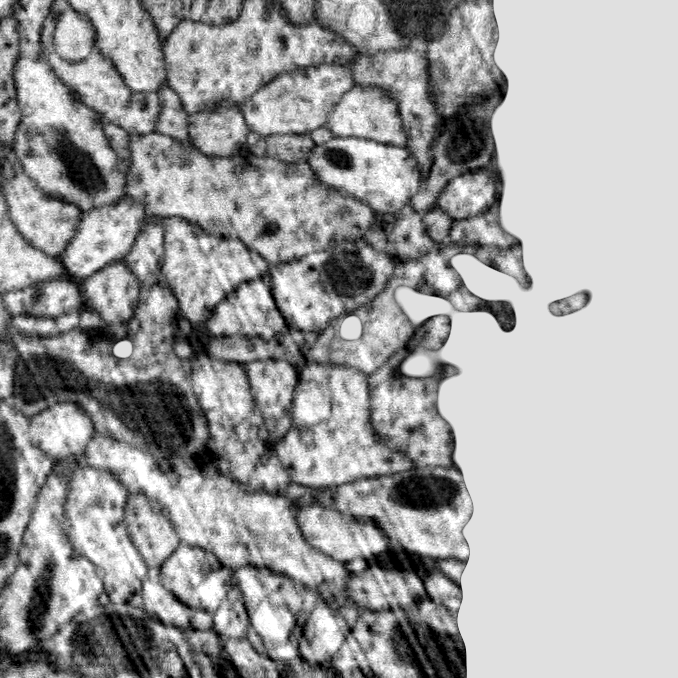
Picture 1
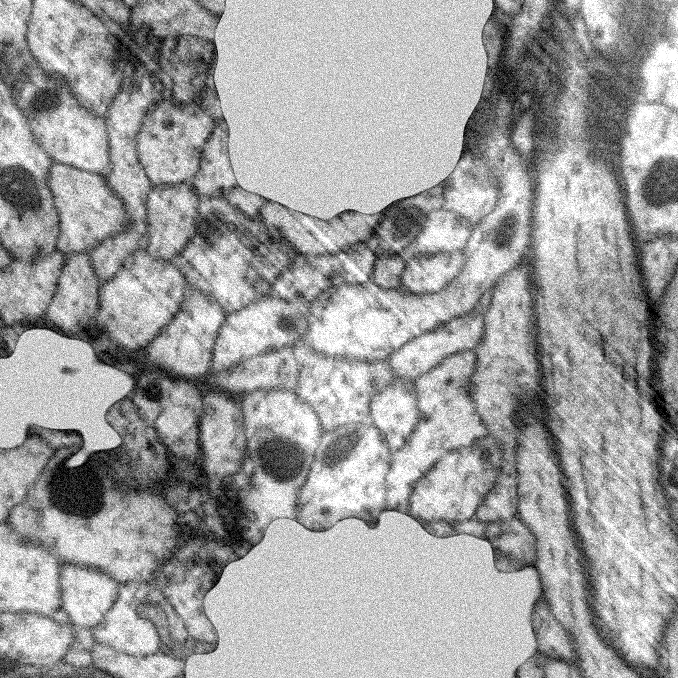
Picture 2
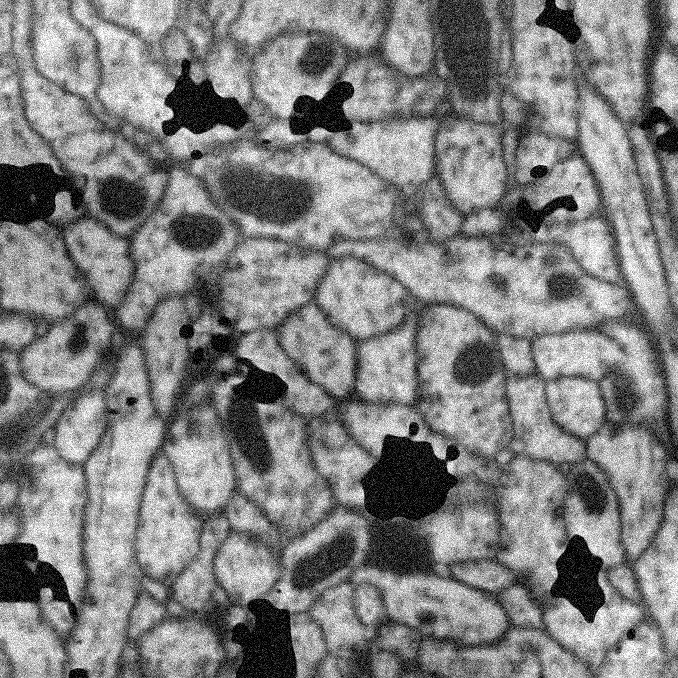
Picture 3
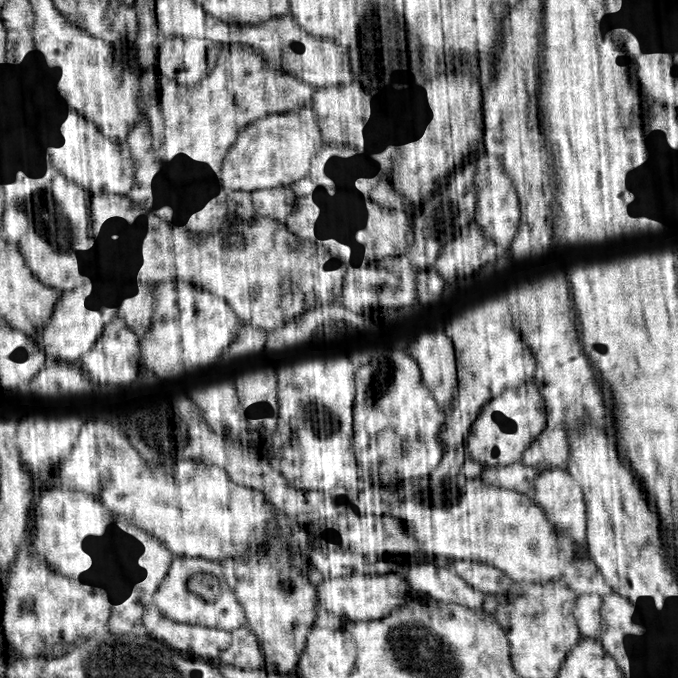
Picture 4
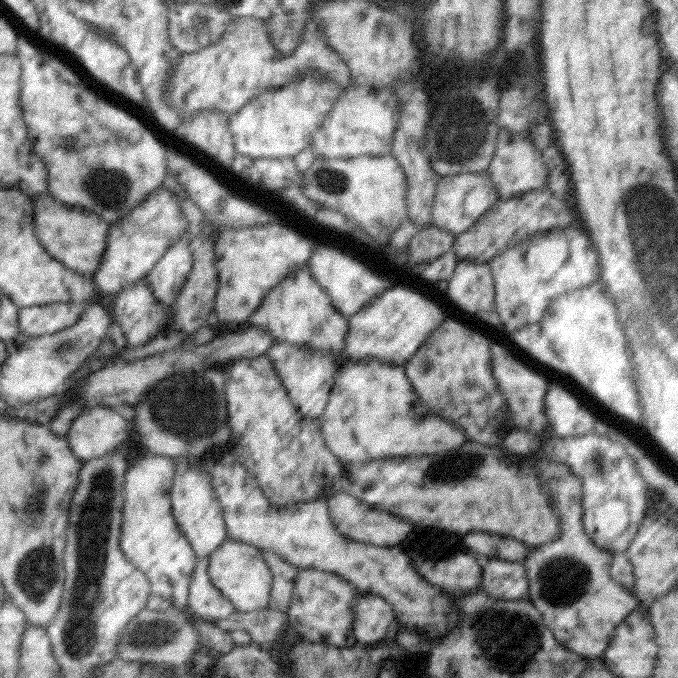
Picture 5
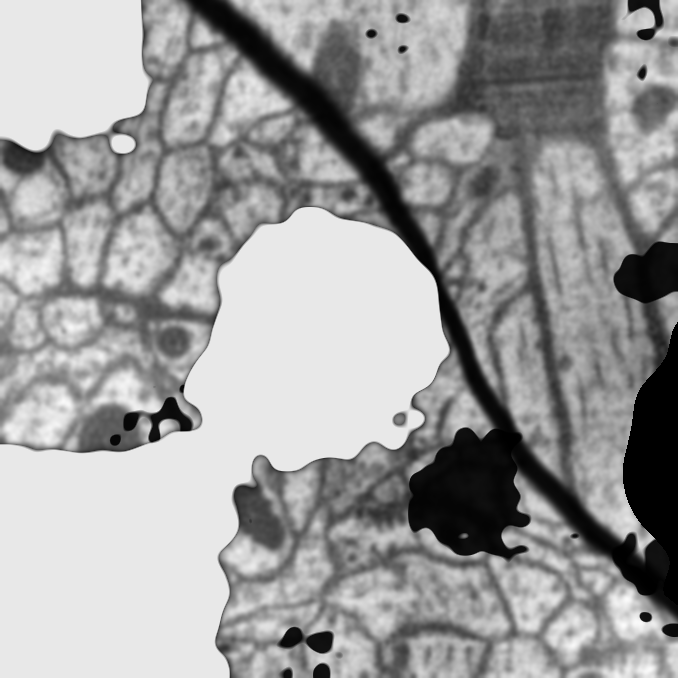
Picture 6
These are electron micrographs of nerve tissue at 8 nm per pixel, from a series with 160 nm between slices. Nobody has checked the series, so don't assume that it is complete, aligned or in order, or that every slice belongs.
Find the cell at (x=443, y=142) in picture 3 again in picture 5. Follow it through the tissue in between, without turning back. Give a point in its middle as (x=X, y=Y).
(x=448, y=213)

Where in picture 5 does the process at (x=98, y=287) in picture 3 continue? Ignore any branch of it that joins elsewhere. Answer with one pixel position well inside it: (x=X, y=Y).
(x=79, y=239)

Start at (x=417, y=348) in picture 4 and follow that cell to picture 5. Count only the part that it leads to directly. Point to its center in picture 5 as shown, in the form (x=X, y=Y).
(x=525, y=382)

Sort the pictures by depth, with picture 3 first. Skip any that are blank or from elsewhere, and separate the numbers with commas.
3, 5, 1, 4, 2, 6

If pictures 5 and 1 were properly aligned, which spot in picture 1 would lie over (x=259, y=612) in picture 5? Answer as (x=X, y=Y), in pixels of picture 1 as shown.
(x=214, y=611)

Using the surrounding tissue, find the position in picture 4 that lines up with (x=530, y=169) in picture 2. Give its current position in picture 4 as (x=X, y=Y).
(x=553, y=170)

